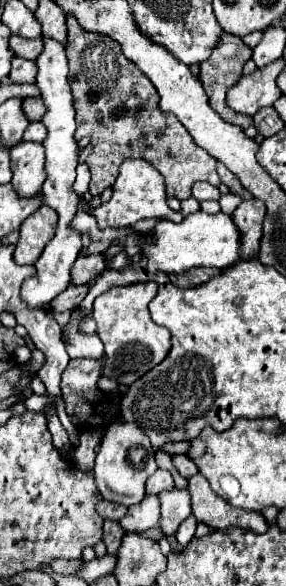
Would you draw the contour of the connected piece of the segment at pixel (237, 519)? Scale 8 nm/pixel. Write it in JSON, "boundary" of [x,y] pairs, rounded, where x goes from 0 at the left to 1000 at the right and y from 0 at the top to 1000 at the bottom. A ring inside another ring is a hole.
{"boundary":[[[682,811],[661,817],[661,841],[682,886],[731,896],[738,903],[843,899],[878,903],[885,910],[927,910],[941,903],[913,875],[829,869],[815,862],[794,862],[794,855],[780,855],[773,848],[759,848],[710,811]]]}

